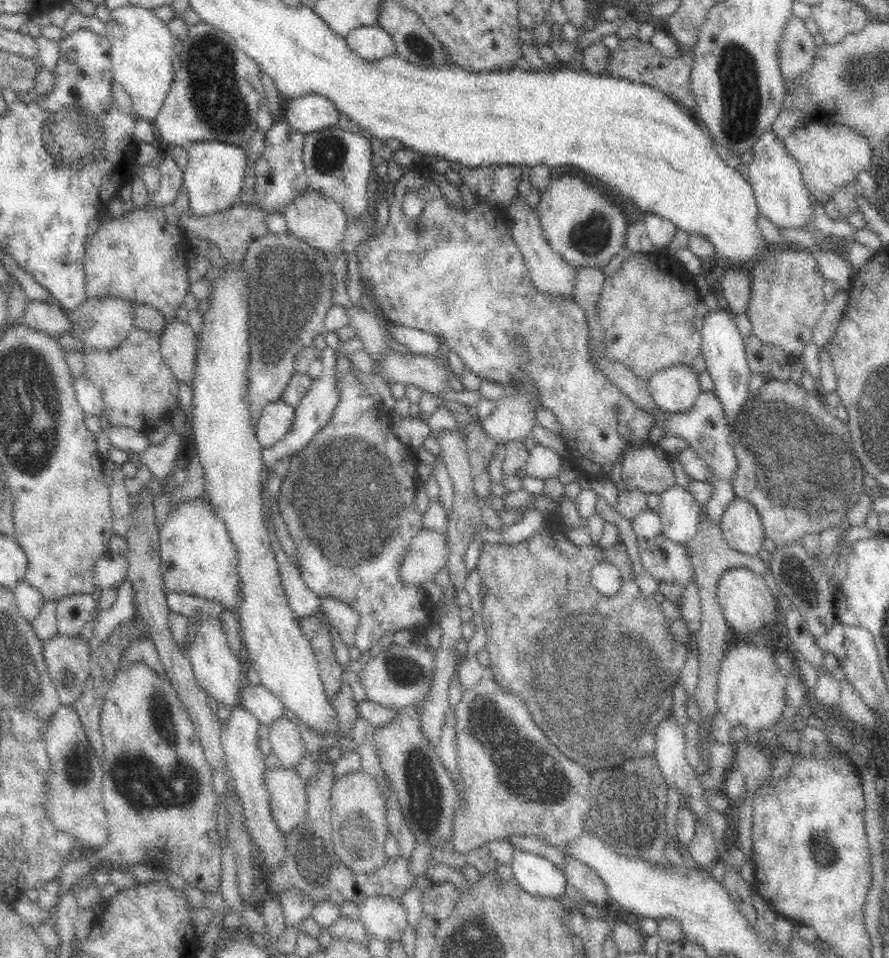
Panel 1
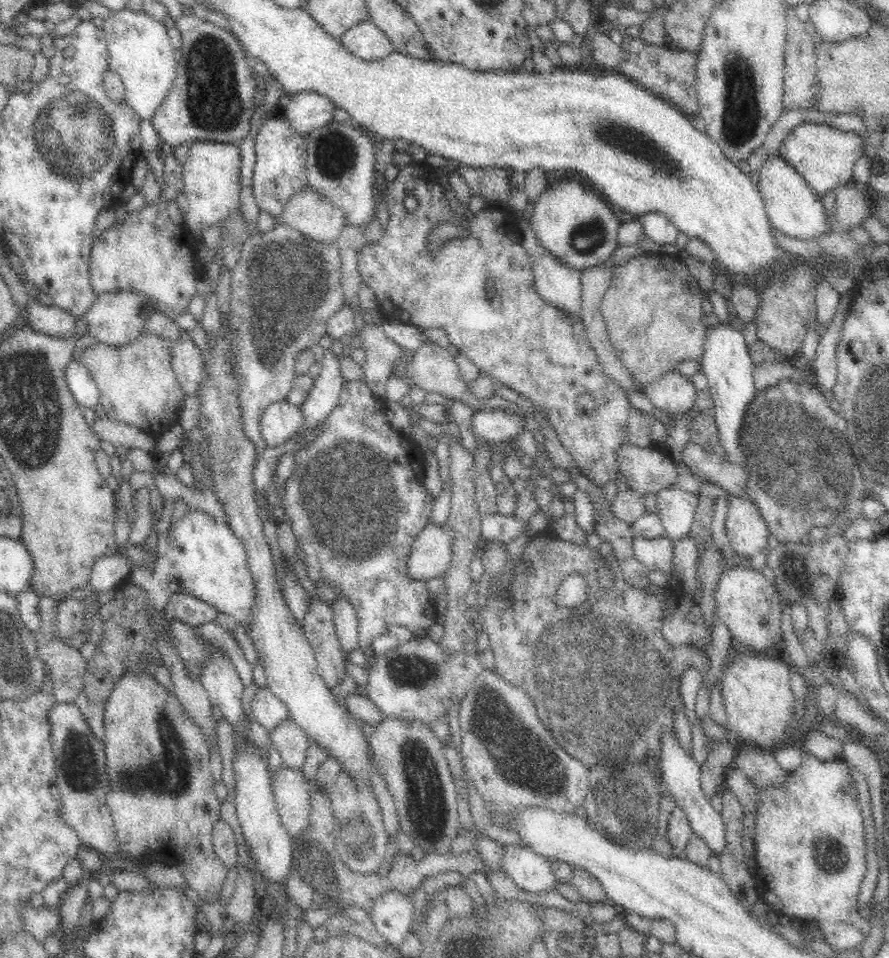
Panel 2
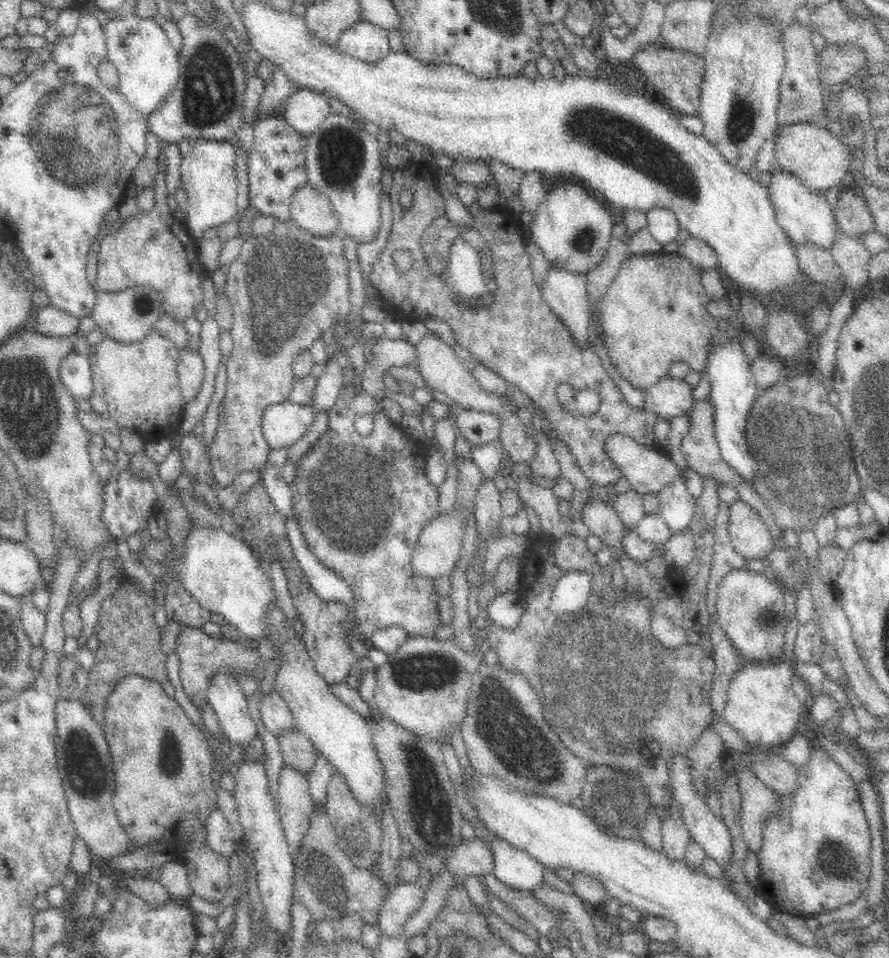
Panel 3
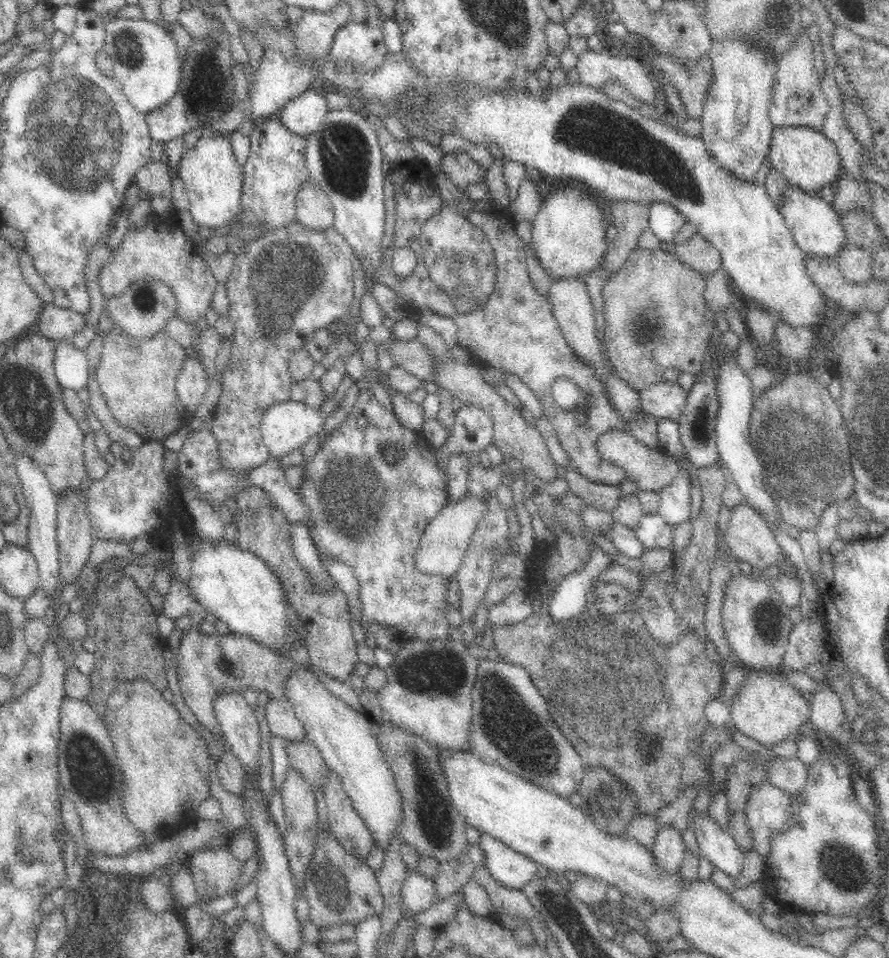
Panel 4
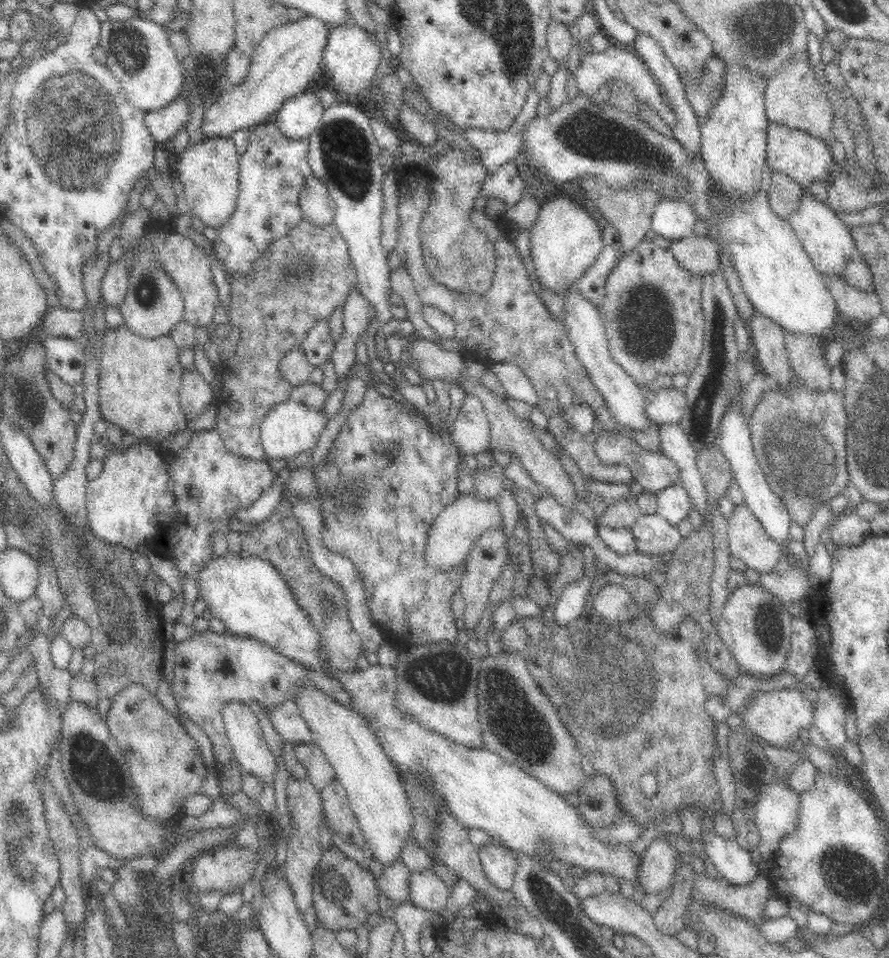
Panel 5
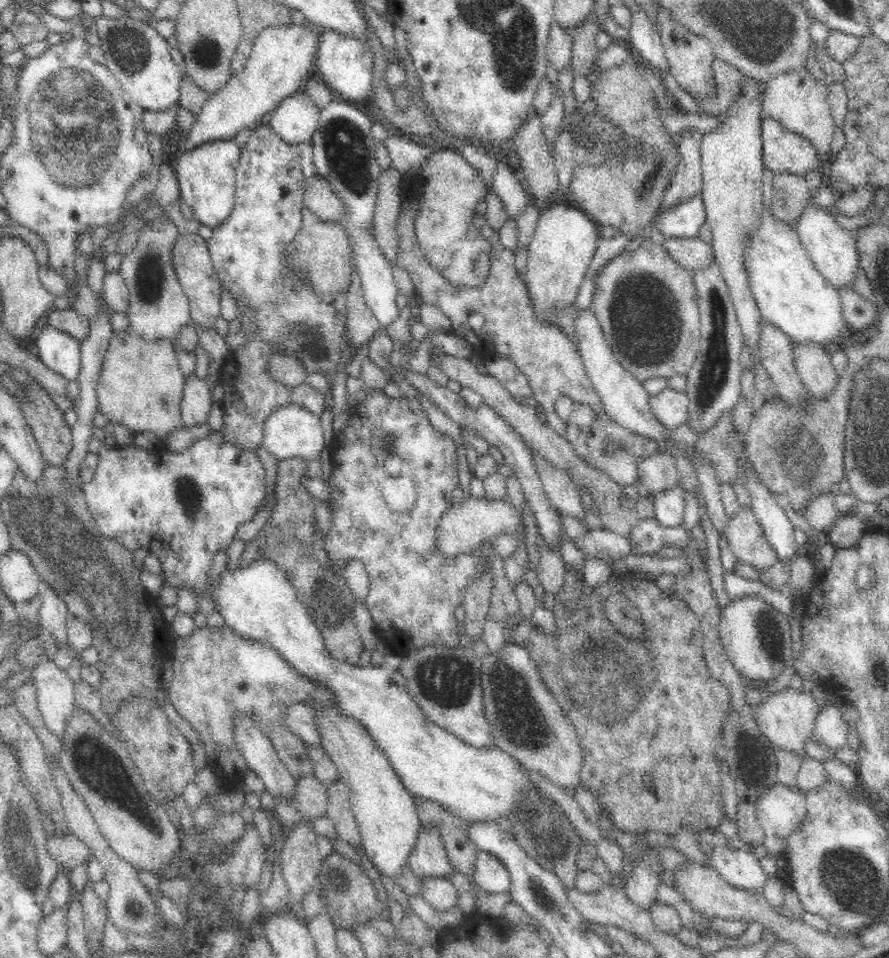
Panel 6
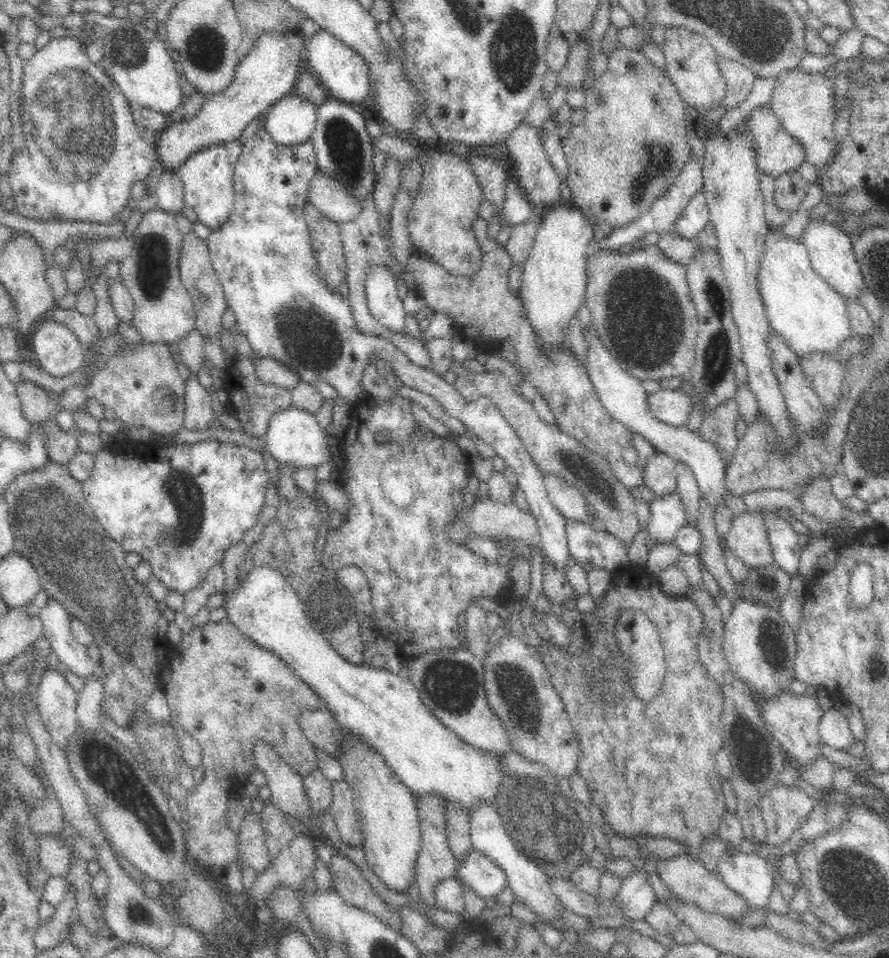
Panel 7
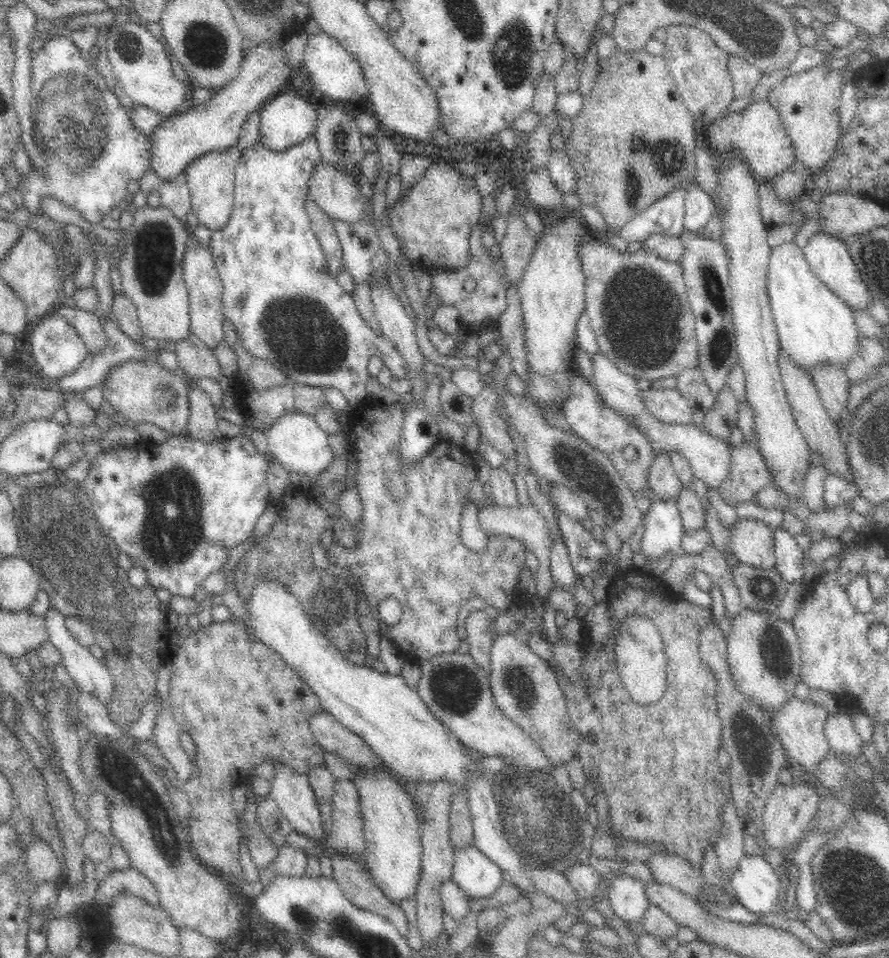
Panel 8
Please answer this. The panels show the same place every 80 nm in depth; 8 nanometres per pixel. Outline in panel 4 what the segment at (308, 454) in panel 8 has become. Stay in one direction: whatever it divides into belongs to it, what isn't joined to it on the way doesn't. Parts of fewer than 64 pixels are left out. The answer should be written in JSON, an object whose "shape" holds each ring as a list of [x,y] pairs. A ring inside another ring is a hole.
{"shape":[[[295,401],[277,403],[268,408],[261,421],[260,433],[269,455],[281,458],[322,431],[324,419],[319,409]]]}

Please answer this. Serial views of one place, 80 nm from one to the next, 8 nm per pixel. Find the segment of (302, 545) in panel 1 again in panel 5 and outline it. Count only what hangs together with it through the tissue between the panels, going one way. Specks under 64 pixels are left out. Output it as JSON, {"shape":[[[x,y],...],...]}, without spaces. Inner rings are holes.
{"shape":[[[368,389],[361,404],[347,417],[337,438],[326,453],[326,458],[312,467],[312,475],[316,481],[315,499],[319,502],[322,516],[320,536],[324,546],[332,553],[344,556],[355,566],[363,582],[366,604],[372,620],[380,624],[382,630],[400,634],[404,629],[404,638],[396,638],[394,644],[424,645],[426,643],[456,642],[455,615],[450,611],[450,598],[460,586],[460,578],[464,574],[464,563],[448,572],[434,572],[426,567],[424,561],[424,544],[429,528],[448,504],[458,498],[456,488],[458,451],[453,448],[448,435],[441,438],[431,430],[426,418],[411,420],[407,418],[397,403],[391,398],[383,398],[374,390]],[[388,490],[406,490],[410,492],[408,504],[398,506],[390,504],[384,496]],[[380,508],[392,508],[396,526],[380,528],[380,514],[372,520],[366,514],[380,512]]]}

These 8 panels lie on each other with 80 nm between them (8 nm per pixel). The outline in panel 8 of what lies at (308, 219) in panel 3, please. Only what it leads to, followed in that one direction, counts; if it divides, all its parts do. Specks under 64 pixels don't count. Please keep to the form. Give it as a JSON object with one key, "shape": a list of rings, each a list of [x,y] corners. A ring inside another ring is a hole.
{"shape":[[[321,163],[309,178],[309,195],[333,221],[352,223],[362,215],[367,192],[348,173]]]}

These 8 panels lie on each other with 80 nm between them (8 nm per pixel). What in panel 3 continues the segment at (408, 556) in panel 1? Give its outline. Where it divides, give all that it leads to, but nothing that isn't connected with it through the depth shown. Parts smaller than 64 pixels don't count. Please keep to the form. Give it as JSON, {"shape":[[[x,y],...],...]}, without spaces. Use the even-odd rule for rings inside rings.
{"shape":[[[453,509],[446,516],[434,517],[422,529],[410,560],[414,575],[435,579],[452,572],[460,556],[464,532],[462,517]]]}

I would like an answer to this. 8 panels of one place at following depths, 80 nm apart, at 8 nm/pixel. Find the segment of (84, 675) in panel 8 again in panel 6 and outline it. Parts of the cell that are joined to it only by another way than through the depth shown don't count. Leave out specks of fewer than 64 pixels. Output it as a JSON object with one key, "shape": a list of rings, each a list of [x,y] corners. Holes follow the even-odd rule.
{"shape":[[[42,582],[39,586],[38,596],[40,597],[40,608],[39,608],[39,626],[43,628],[44,634],[51,632],[56,644],[64,643],[68,649],[71,647],[67,643],[66,637],[66,618],[68,616],[67,606],[65,605],[64,599],[54,590],[47,582]]]}

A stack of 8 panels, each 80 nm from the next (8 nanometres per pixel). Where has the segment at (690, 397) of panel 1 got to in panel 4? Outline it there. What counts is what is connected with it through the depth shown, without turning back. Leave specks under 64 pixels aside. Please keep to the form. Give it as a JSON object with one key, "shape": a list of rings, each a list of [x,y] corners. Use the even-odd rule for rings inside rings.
{"shape":[[[662,380],[660,383],[640,391],[640,408],[656,420],[669,419],[677,422],[684,414],[688,396],[690,396],[690,392],[684,391],[678,382]]]}

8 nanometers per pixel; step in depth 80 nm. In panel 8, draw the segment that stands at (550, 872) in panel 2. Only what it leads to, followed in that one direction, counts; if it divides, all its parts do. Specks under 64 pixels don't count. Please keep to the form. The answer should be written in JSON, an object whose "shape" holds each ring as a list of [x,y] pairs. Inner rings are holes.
{"shape":[[[474,846],[455,852],[454,857],[452,880],[468,897],[492,900],[506,882],[503,871]]]}

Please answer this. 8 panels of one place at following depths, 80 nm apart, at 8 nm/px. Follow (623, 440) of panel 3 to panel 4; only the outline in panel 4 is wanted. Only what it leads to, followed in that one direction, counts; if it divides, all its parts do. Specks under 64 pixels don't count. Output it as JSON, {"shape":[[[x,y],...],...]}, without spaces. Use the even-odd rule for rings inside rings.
{"shape":[[[612,430],[606,432],[598,440],[598,453],[615,467],[624,469],[624,474],[628,480],[636,483],[638,492],[658,493],[668,486],[676,476],[678,476],[678,465],[676,458],[670,455],[661,454],[658,449],[644,447],[644,444],[637,442],[631,433]]]}

